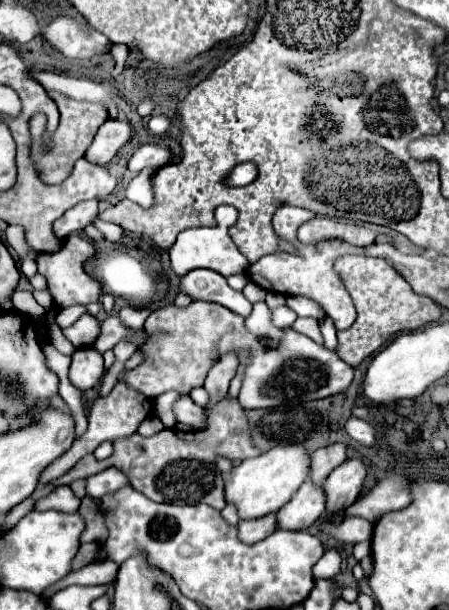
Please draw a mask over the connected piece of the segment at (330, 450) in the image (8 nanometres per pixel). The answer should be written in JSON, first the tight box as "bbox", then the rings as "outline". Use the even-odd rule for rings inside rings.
{"bbox":[309,443,347,485],"outline":[[[335,443],[335,445],[329,445],[329,447],[313,451],[311,453],[309,481],[313,485],[321,485],[327,479],[327,475],[345,461],[345,449],[347,449],[347,445]]]}

